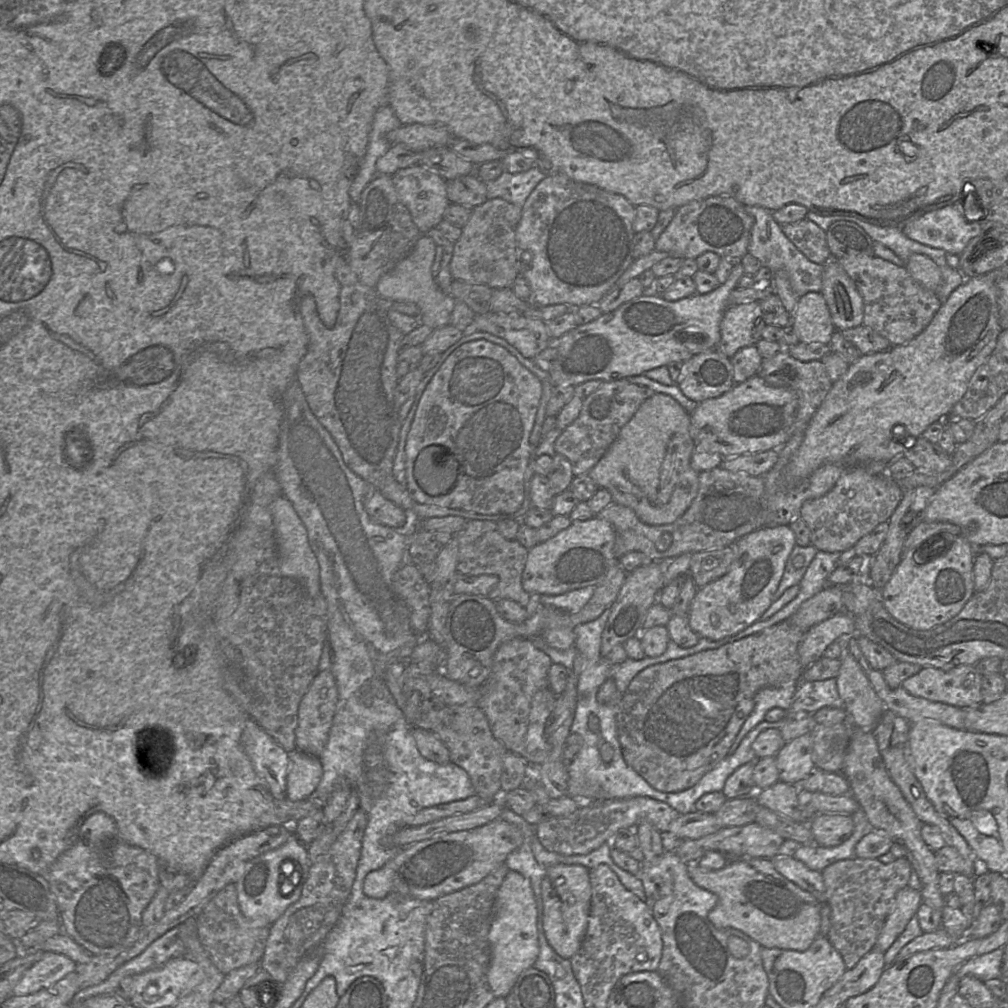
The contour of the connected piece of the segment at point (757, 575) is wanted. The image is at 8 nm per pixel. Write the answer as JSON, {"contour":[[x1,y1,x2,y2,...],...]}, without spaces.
{"contour":[[789,524,775,527,761,527,737,539,737,558,728,572,719,579,698,588,690,604,690,627,700,638,720,640,743,631,760,620,764,612,776,600,775,592,783,576,788,558,796,544,796,536]]}

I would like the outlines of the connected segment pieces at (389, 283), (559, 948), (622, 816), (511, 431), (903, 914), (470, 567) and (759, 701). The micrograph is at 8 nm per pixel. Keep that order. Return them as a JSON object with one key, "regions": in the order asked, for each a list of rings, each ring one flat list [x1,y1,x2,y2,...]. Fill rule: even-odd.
{"regions":[[[421,235,410,254,401,260,391,271,384,274,376,285,380,297,415,303,420,310,419,323,435,330,450,324,455,299,443,292,436,284,432,275,431,266,435,257,435,242]],[[556,864,546,868,541,882,543,930,548,944,563,959,570,959,585,937,591,901,589,869,582,865]],[[651,797,609,799,583,803,583,806,573,814,543,820,535,826,535,833,541,844,549,851,562,855,586,855,602,844,610,843,619,829,634,828,642,821,651,823,665,834,670,823,679,815,667,803]],[[479,339,466,342,456,348,444,360,423,391,405,444,406,486,412,499,418,504,436,505,444,508,459,509,478,514,513,513,524,500,524,474,532,458,530,435,542,396,542,383,539,378,524,367,505,348]],[[909,886,899,890,877,938,875,947,884,953,904,931,910,919,916,915,922,902,923,899,918,890]],[[467,520,455,534,455,537,458,542,456,571,469,576,495,575,498,578,498,583,486,597,493,601,510,599,526,608,530,594,522,587,521,575,529,549,521,545,516,539,504,538,494,521]],[[789,681,781,687,766,687,758,691,755,695,754,709,733,741,729,753,733,753,738,748,743,738,757,724,764,721,764,716,768,710,774,707,790,710,795,692,796,685,794,681]]]}

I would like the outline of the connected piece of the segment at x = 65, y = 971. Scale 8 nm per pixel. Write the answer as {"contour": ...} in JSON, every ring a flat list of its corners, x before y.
{"contour":[[43,952,41,959,14,986,12,995,28,995,46,989,74,971,76,965,78,964,63,954]]}

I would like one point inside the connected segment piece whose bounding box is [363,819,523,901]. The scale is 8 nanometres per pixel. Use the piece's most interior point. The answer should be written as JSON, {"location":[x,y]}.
{"location":[426,870]}

